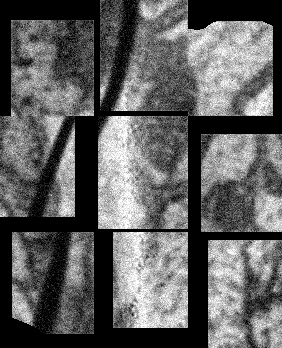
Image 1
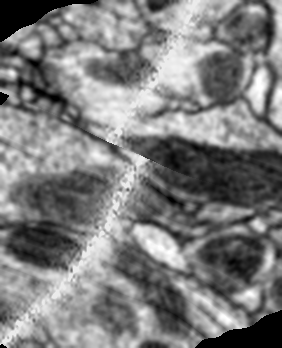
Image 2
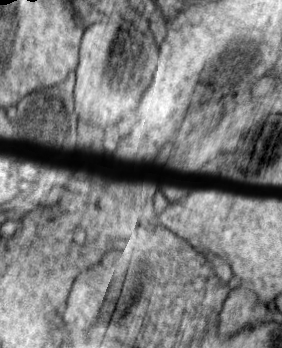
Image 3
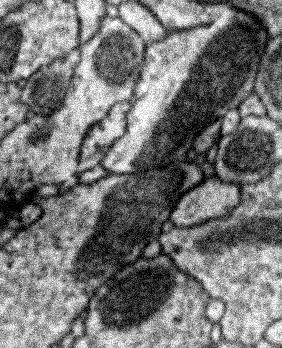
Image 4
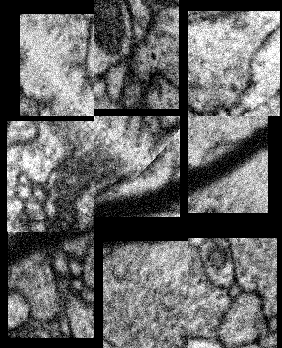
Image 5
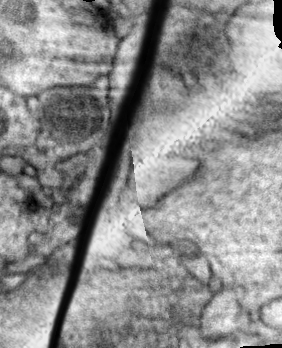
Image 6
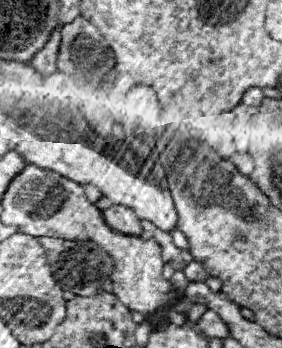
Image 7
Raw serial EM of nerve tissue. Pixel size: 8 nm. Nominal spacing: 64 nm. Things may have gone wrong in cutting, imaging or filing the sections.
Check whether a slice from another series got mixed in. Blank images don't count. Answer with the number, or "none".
1

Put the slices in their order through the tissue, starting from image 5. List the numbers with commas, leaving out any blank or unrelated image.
5, 6, 3, 7, 4, 2

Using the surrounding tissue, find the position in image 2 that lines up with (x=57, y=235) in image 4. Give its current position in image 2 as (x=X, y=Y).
(x=49, y=151)

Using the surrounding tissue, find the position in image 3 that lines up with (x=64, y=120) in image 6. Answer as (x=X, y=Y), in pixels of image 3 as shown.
(x=39, y=133)

